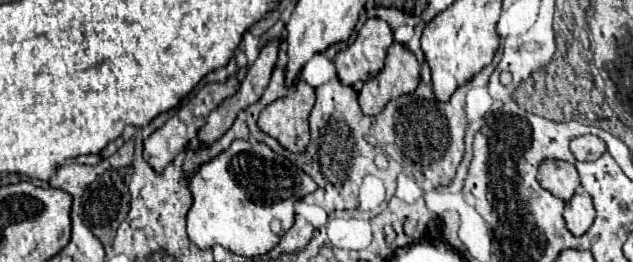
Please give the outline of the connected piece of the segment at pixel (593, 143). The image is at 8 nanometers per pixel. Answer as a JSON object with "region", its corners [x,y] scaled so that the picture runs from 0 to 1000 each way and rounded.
{"region":[[[918,515],[908,523],[902,546],[902,584],[908,592],[908,607],[915,615],[940,615],[956,584],[956,538],[949,538],[940,515]]]}

